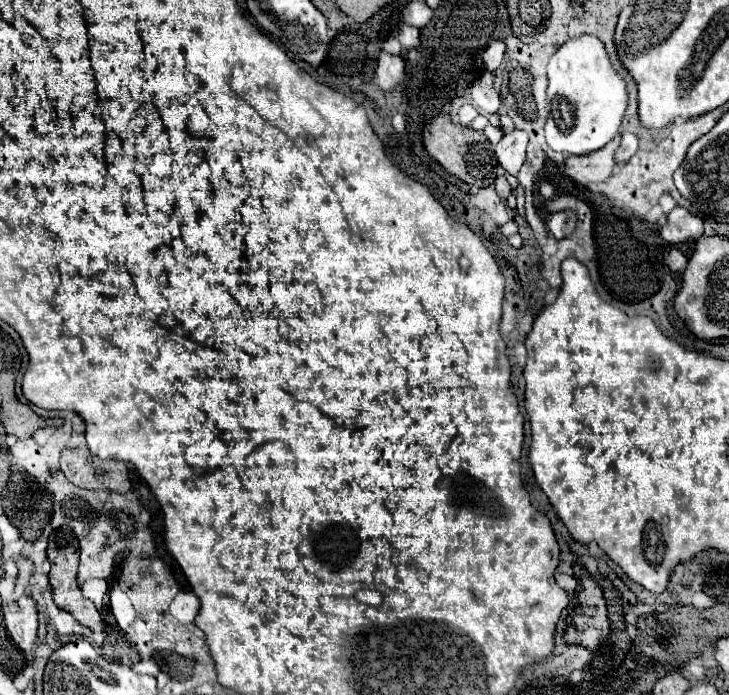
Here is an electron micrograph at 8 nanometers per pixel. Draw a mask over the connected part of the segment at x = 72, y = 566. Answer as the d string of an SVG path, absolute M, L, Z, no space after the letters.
M55 529L49 537L49 549L47 549L47 557L51 561L51 573L49 573L49 581L51 581L51 589L53 589L53 601L59 609L71 613L81 625L93 629L93 631L101 631L103 629L103 619L99 615L99 611L95 609L95 605L85 599L81 595L81 589L77 585L77 563L79 563L79 545L73 533L65 533L61 529Z

